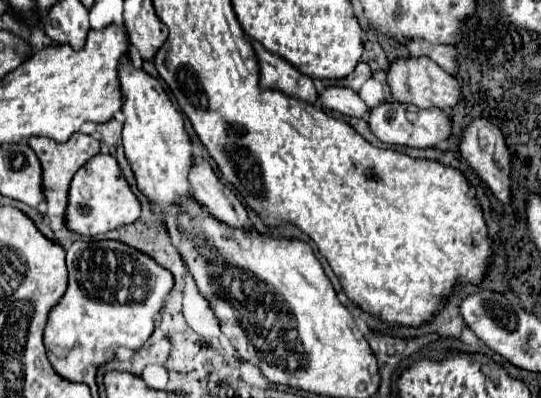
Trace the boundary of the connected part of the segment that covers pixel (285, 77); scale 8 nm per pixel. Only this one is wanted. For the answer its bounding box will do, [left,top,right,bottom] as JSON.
[252,41,318,105]

